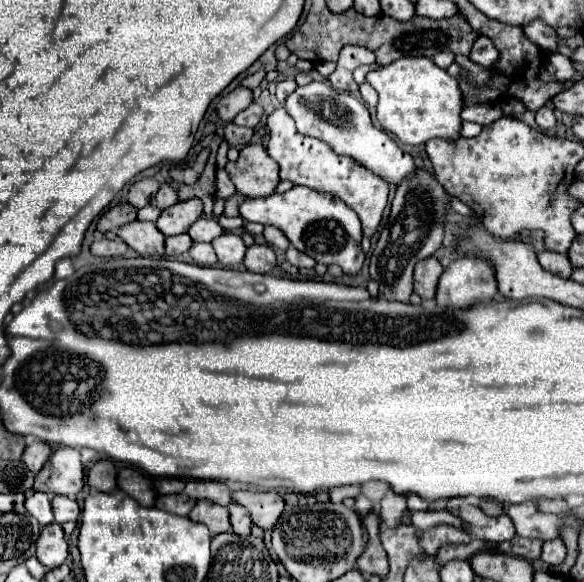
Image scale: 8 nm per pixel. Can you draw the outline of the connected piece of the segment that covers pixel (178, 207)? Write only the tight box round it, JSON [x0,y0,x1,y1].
[156,198,202,236]

